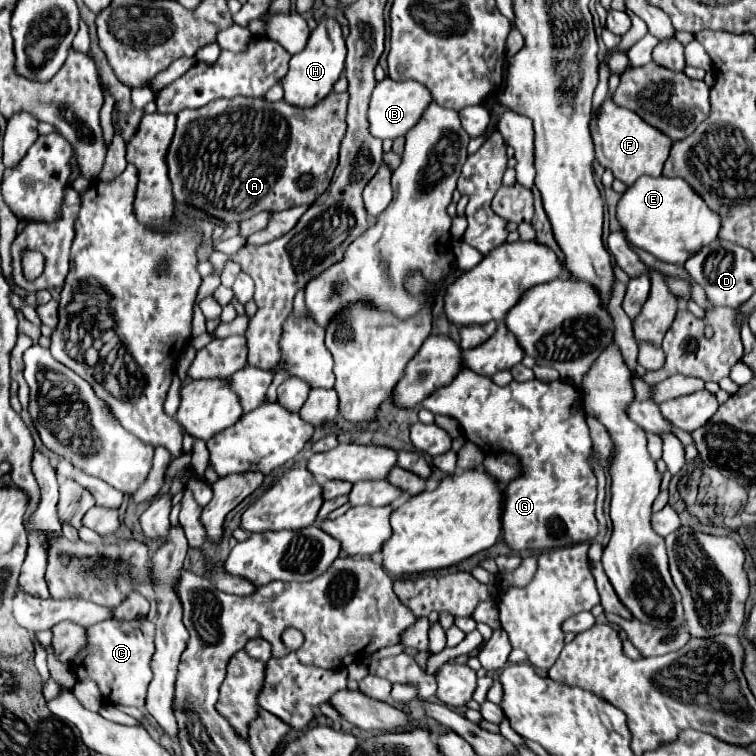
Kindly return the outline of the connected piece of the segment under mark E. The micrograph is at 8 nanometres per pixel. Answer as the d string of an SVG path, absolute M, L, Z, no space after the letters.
M641 176L633 186L629 186L619 198L617 220L625 238L633 246L669 264L685 264L685 260L699 252L699 248L713 242L719 234L721 222L685 180L665 176Z

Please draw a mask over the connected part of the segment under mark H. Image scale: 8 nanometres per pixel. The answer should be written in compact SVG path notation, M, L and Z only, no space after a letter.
M321 16L317 20L317 28L309 36L305 50L301 50L299 54L291 58L289 72L287 76L283 76L281 86L285 90L285 102L297 108L313 108L325 96L329 96L333 90L333 84L343 72L345 54L347 54L347 48L345 48L345 40L341 34L341 24L331 16Z

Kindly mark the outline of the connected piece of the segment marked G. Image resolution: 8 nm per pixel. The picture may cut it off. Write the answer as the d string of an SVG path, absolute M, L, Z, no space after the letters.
M461 370L455 380L451 384L447 384L445 388L439 388L435 390L429 398L423 400L423 408L431 410L433 414L445 414L445 416L453 416L463 432L465 432L465 438L475 442L479 448L487 450L487 452L493 452L493 450L499 450L499 452L509 452L513 456L517 456L519 464L521 464L521 476L511 480L505 488L503 488L503 510L501 510L501 526L503 526L503 542L511 548L511 550L551 550L551 548L563 548L563 546L571 546L571 544L579 544L579 542L587 542L587 540L593 540L597 536L597 520L595 520L595 492L597 492L597 480L593 476L593 470L587 462L589 458L589 452L591 452L591 438L589 438L589 428L587 428L587 422L585 422L585 416L583 416L583 410L581 410L581 392L579 388L563 382L563 380L557 380L557 382L541 382L541 380L529 380L529 382L511 382L507 386L497 386L491 378L487 376L479 376L471 370Z

